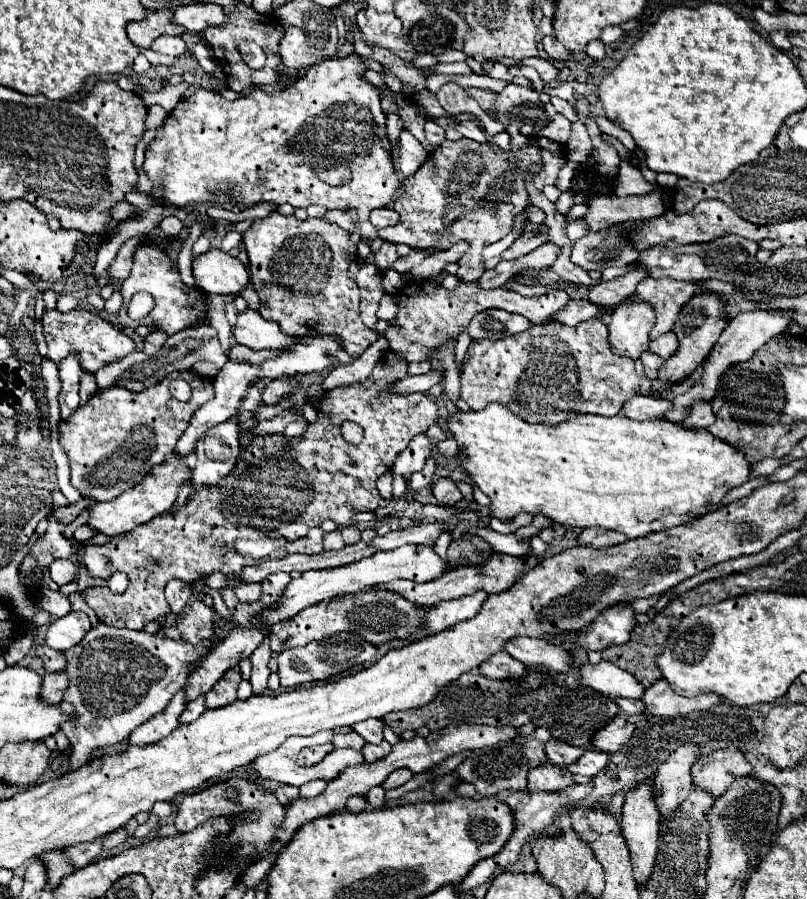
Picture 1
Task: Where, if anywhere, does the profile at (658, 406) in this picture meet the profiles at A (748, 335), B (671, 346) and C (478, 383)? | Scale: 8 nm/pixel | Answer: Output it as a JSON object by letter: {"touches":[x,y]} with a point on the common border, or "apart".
{"A":{"touches":[673,406]},"B":"apart","C":{"touches":[626,401]}}

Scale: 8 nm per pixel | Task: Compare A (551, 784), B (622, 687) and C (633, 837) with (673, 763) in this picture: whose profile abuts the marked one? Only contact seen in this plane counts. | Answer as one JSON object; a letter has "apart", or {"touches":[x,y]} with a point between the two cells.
{"A":"apart","B":"apart","C":{"touches":[653,800]}}

